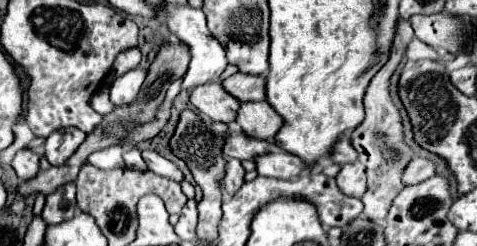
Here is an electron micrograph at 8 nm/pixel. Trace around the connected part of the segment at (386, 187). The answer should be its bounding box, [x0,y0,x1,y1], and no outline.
[352,19,414,221]

